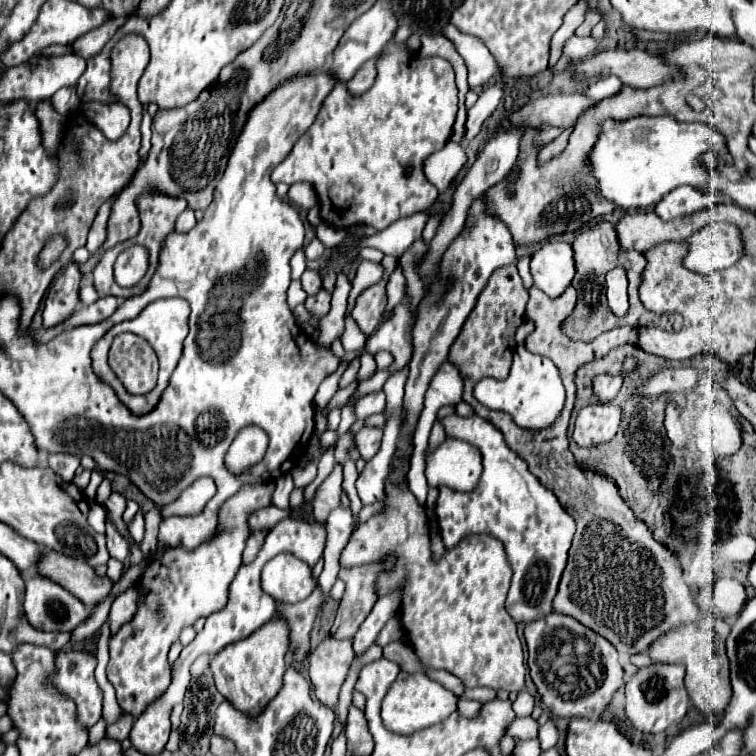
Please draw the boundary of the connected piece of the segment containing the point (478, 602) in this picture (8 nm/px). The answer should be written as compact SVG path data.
M386 478L385 496L388 502L386 512L372 516L364 524L358 524L358 528L352 532L346 548L340 554L340 566L352 568L354 562L370 564L380 560L384 554L393 555L394 568L391 572L380 574L376 582L376 593L381 598L398 588L403 592L400 607L402 624L424 666L448 670L450 674L458 676L466 688L488 686L494 690L502 688L510 694L520 692L524 688L526 668L522 662L522 644L518 638L516 624L504 608L512 574L510 564L506 562L502 542L498 542L490 534L472 534L464 538L456 548L446 550L440 562L435 562L432 558L429 521L425 509L418 506L408 486L393 485Z

